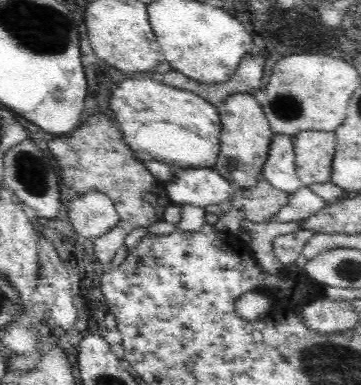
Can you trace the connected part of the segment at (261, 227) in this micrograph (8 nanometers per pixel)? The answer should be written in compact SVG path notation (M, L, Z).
M244 220L240 222L240 228L248 231L248 235L250 235L250 240L248 240L249 250L252 251L253 259L256 260L256 264L262 272L278 276L280 272L285 271L286 266L274 254L273 242L280 234L300 229L298 223L276 222L275 220L266 223L255 223Z

